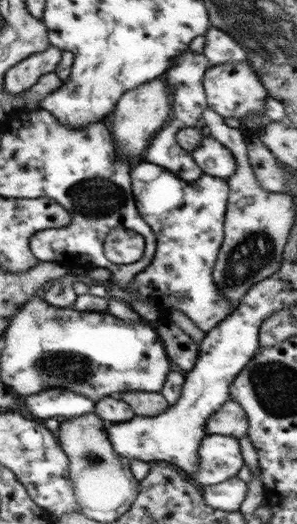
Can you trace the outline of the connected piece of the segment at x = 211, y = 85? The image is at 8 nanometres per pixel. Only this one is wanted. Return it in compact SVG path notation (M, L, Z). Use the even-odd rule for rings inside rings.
M247 61L211 66L205 72L202 84L208 107L224 118L231 117L241 120L249 114L255 114L260 119L260 122L267 121L264 111L265 101L270 97L269 92Z

